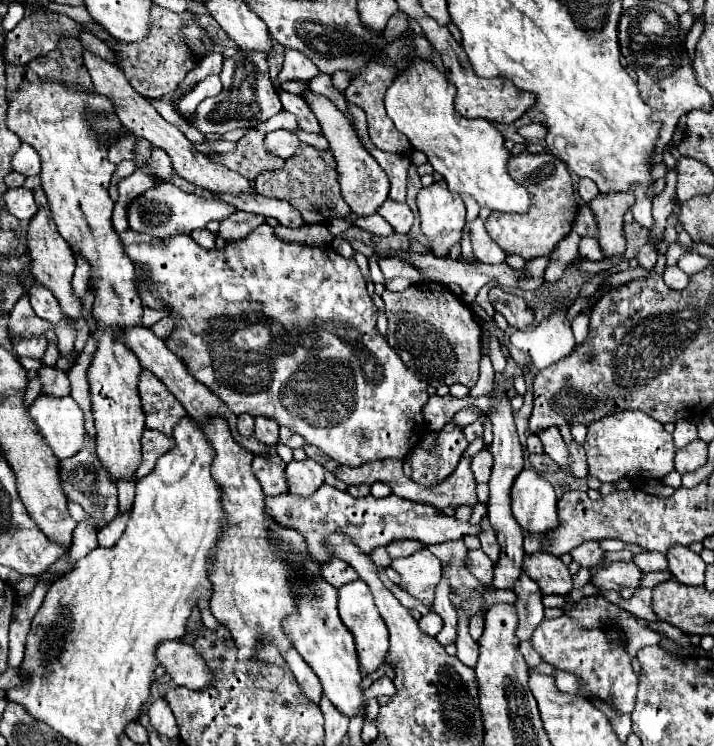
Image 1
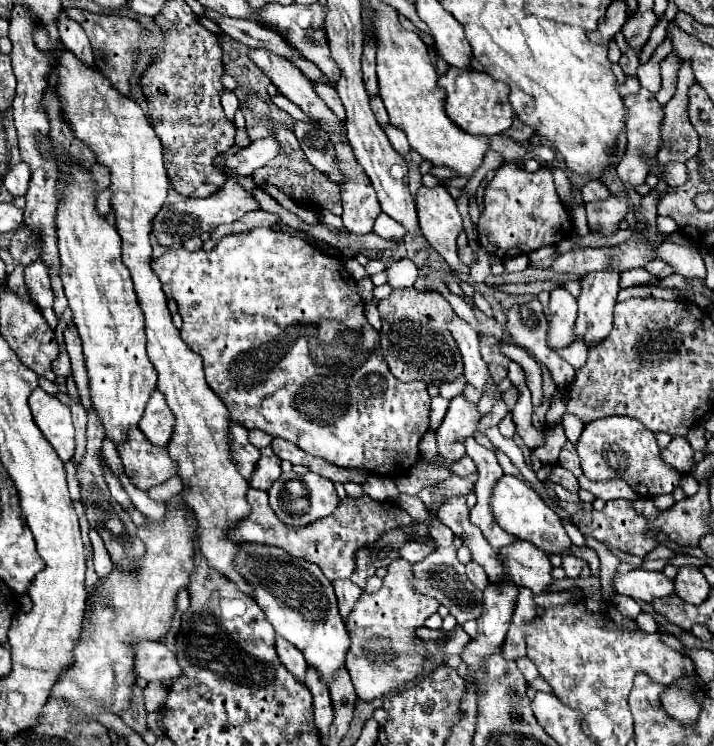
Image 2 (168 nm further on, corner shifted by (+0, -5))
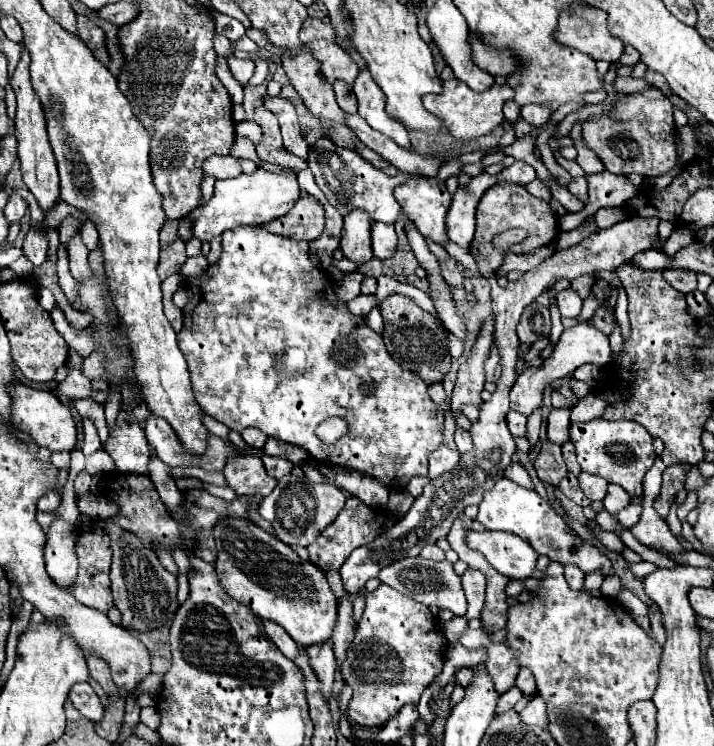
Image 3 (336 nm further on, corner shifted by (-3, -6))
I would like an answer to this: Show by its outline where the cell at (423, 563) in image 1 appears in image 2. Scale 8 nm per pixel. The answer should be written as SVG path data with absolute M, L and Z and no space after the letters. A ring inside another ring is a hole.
M405 559L391 561L383 585L377 593L361 593L353 613L347 617L347 633L351 637L351 649L347 653L347 671L353 679L355 693L363 701L381 699L391 695L399 685L417 679L423 673L423 657L415 655L409 643L415 637L415 629L425 623L429 615L439 609L435 597L425 597L413 589L413 569Z

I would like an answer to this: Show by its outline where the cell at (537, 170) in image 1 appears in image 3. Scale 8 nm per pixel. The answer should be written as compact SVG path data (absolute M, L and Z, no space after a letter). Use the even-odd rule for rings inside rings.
M500 182L496 186L492 186L490 190L484 192L478 208L476 208L476 234L474 240L470 244L470 254L474 256L476 264L478 264L478 272L482 278L494 278L496 272L502 266L502 256L498 250L492 248L492 236L510 228L524 228L528 230L528 238L522 244L512 246L512 252L516 254L524 254L524 252L532 252L540 246L548 246L552 240L558 238L560 228L558 228L558 218L552 214L550 206L546 202L542 202L540 198L534 198L524 186L518 184L510 184L510 182Z

